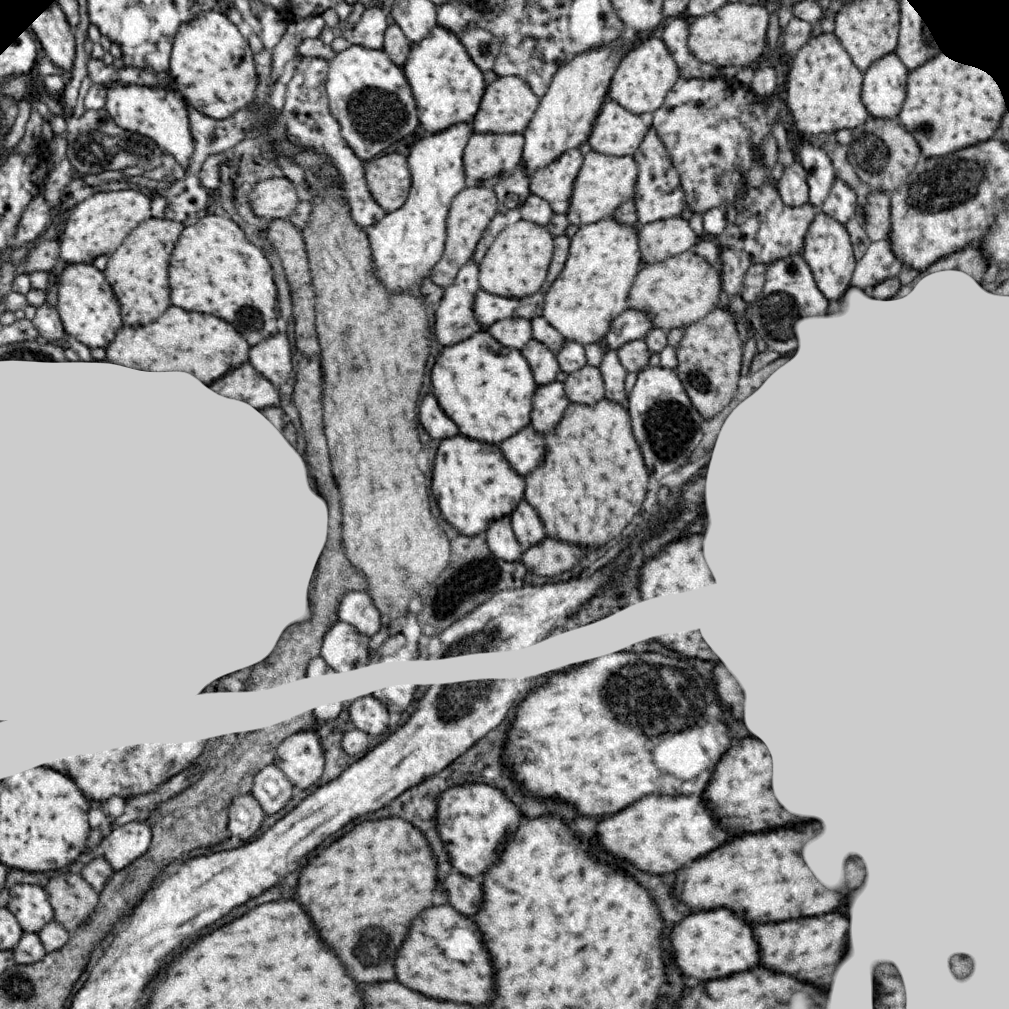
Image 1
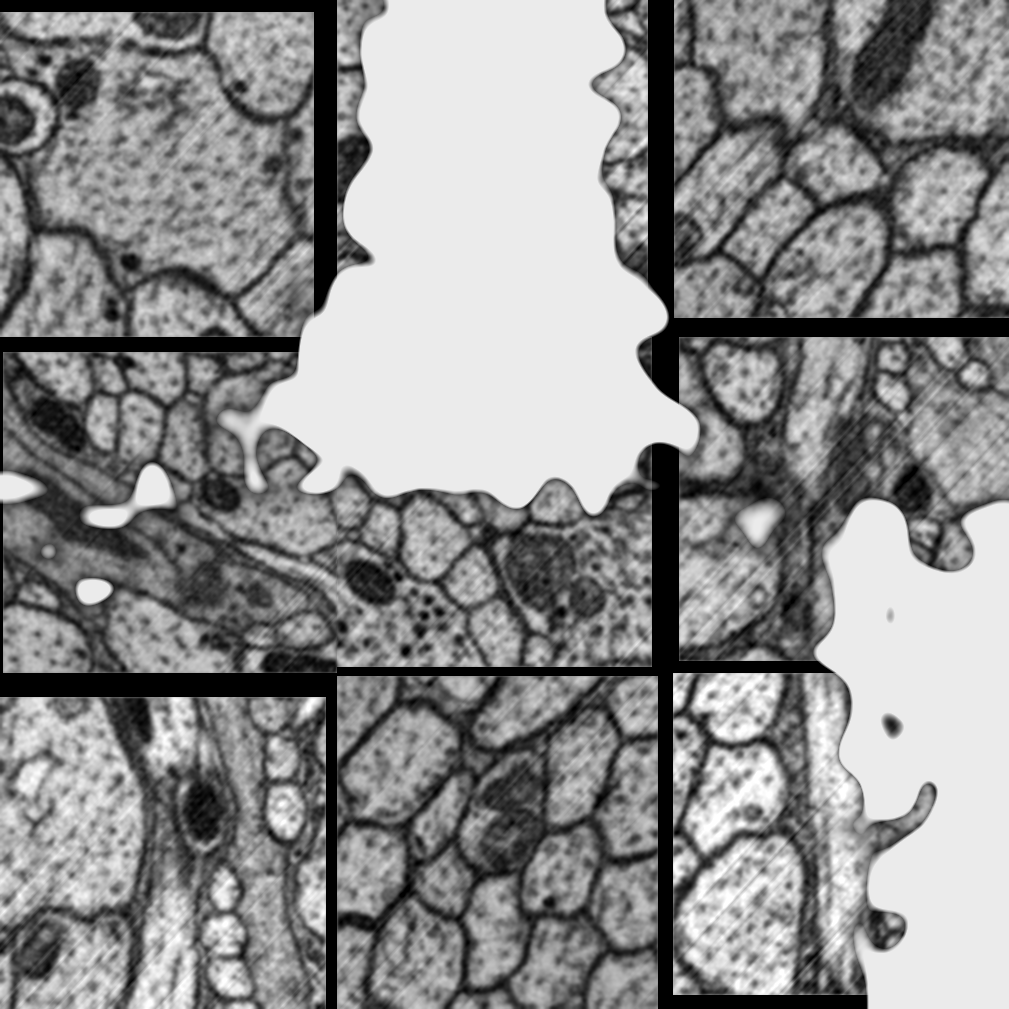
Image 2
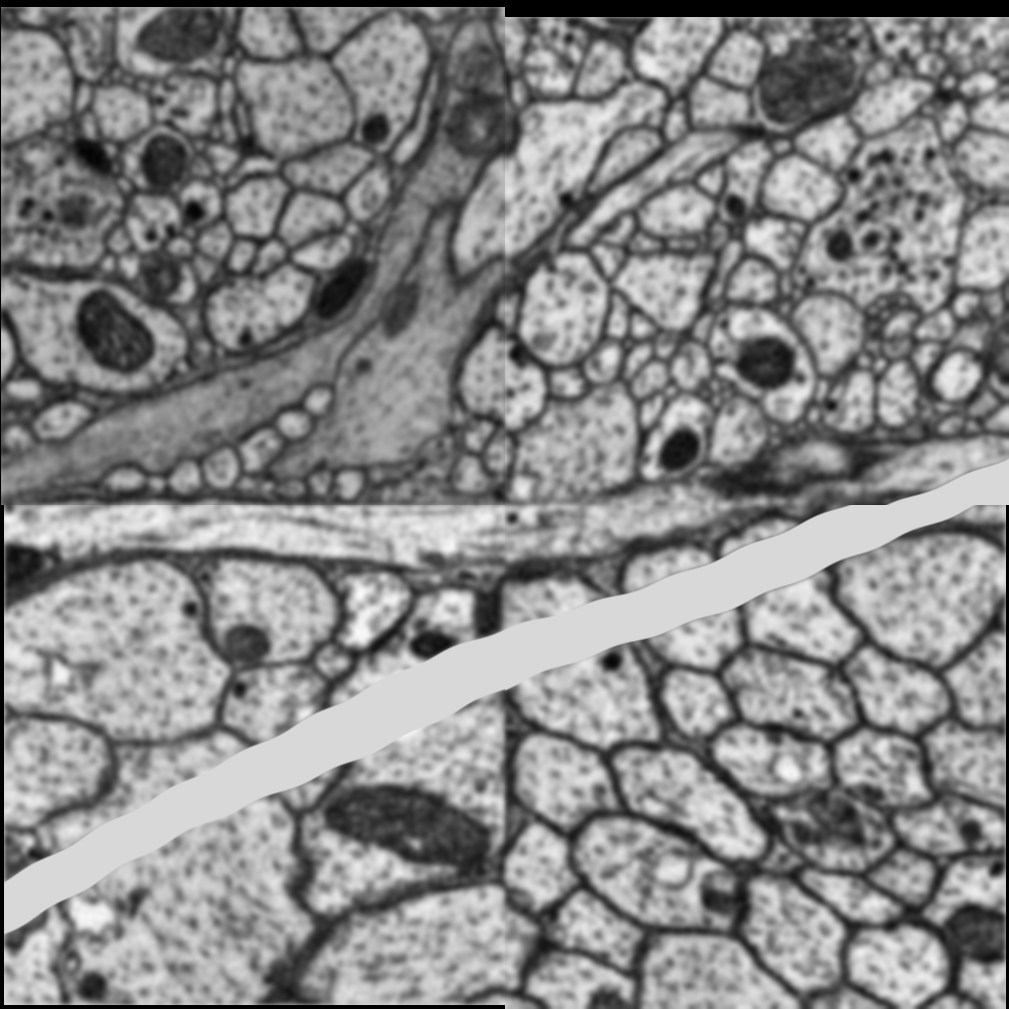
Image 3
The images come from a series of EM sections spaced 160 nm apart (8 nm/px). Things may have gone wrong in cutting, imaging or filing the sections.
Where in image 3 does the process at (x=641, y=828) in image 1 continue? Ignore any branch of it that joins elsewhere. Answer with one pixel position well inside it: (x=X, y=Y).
(x=565, y=784)

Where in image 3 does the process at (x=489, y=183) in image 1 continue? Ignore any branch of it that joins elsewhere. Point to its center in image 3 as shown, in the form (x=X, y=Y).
(x=709, y=105)

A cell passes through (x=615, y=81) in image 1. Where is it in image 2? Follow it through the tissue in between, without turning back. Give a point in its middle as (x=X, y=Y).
(x=499, y=632)

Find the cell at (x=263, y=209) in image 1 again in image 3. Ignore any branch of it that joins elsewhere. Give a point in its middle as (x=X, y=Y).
(x=510, y=35)

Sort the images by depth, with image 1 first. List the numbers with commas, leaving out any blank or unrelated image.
1, 2, 3

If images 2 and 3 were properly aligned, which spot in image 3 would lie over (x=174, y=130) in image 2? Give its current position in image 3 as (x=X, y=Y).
(x=121, y=886)

